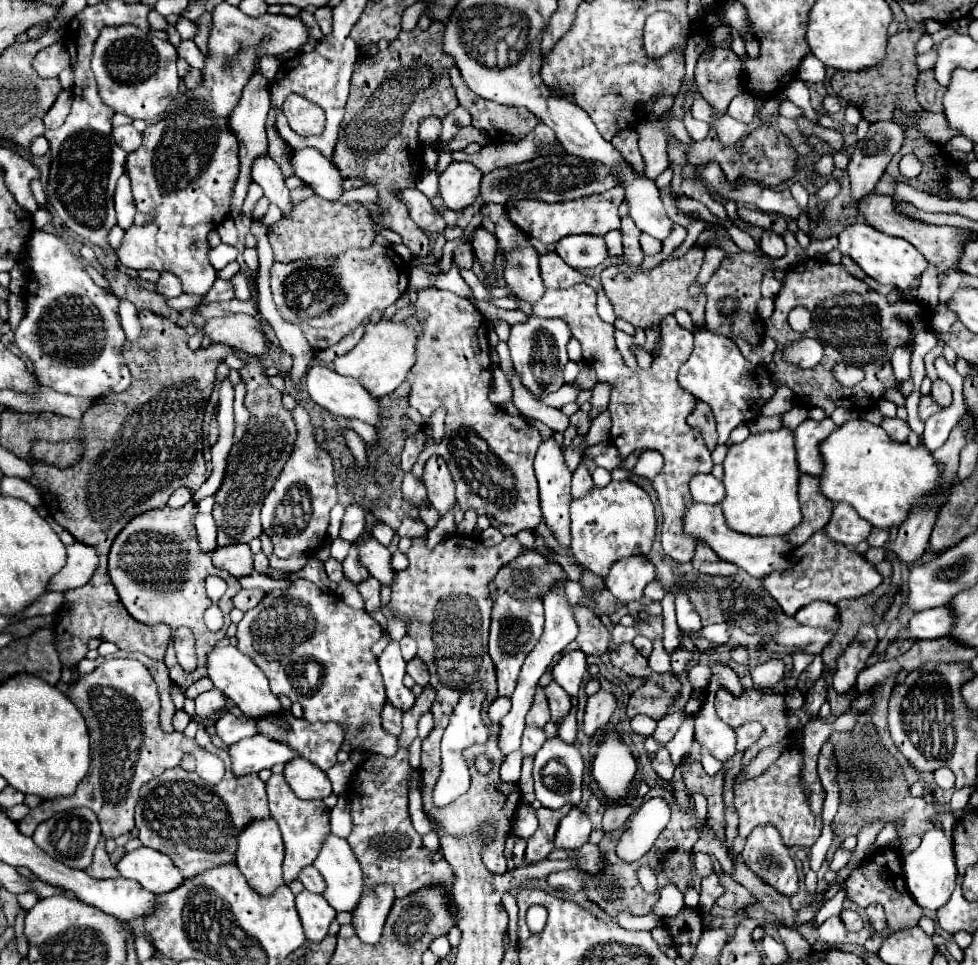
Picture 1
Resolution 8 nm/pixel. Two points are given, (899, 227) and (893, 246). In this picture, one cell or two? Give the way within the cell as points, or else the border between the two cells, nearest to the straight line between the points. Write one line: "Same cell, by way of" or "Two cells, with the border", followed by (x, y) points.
Two cells, with the border (871, 225), (874, 229), (886, 233), (886, 235), (893, 235), (894, 237), (901, 237), (906, 239), (906, 241), (910, 241), (921, 252)

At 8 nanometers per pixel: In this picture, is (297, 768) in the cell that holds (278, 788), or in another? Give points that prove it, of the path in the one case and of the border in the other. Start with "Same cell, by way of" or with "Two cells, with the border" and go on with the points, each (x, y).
Two cells, with the border (283, 773), (288, 785), (290, 785), (292, 791), (300, 799), (323, 800)

